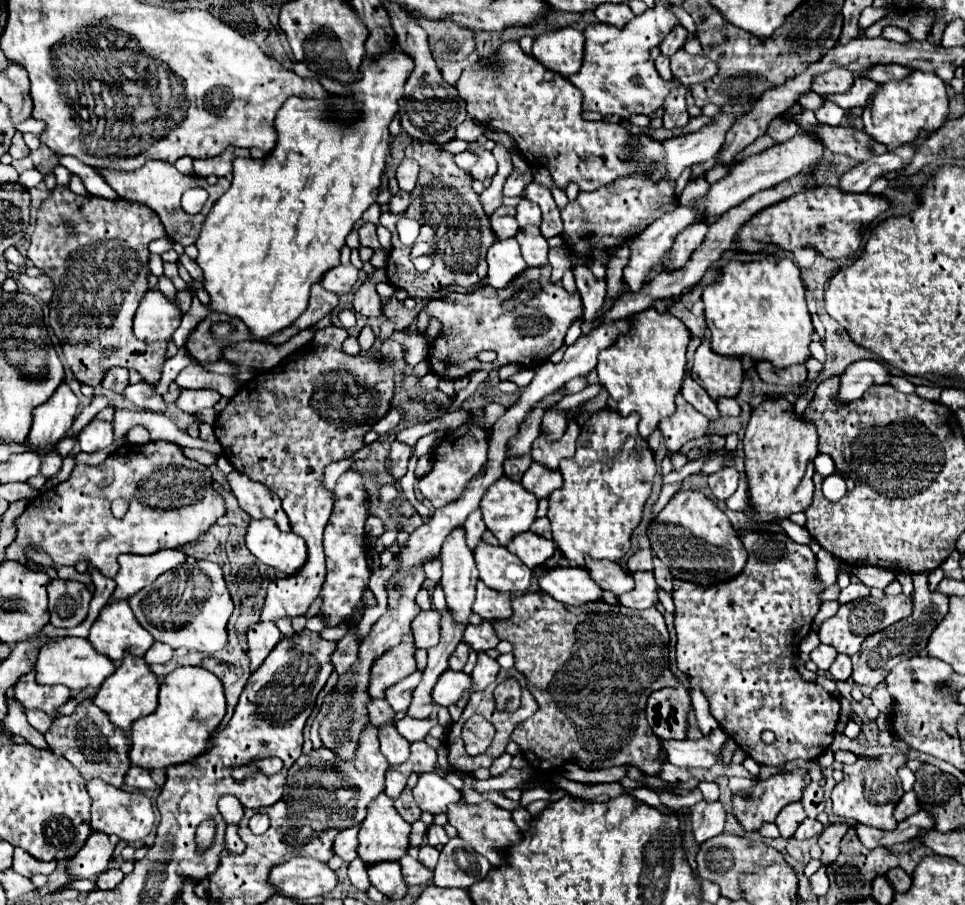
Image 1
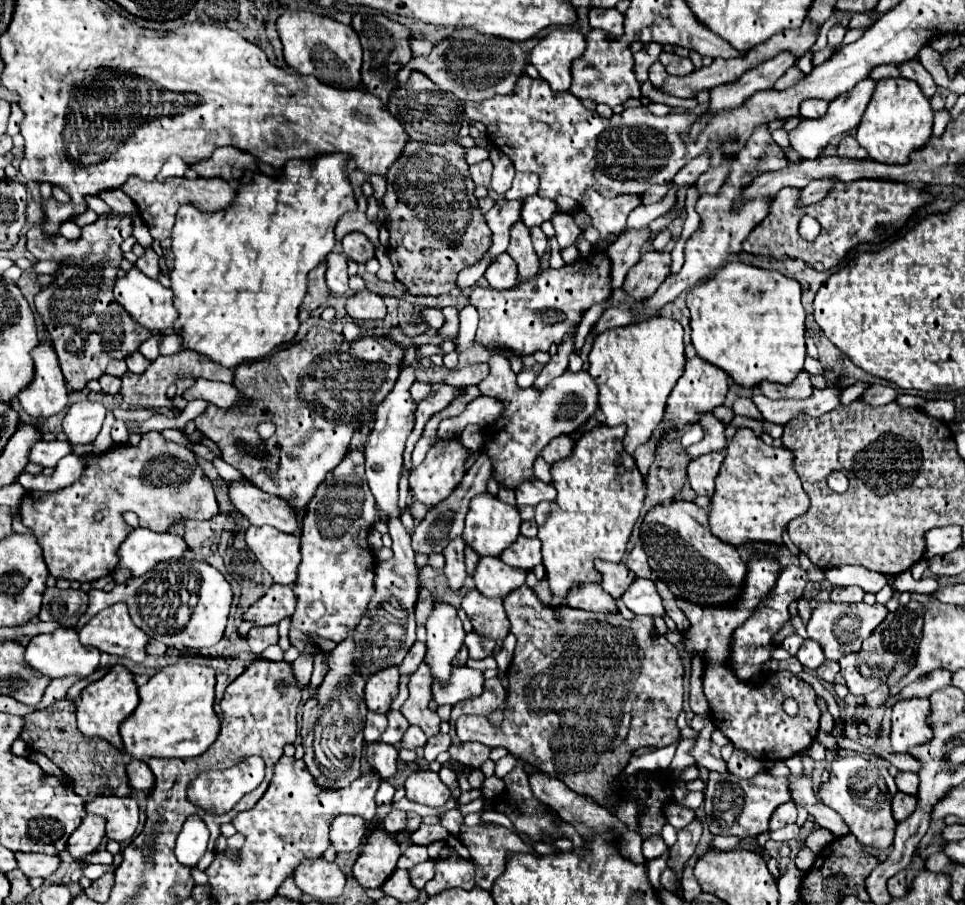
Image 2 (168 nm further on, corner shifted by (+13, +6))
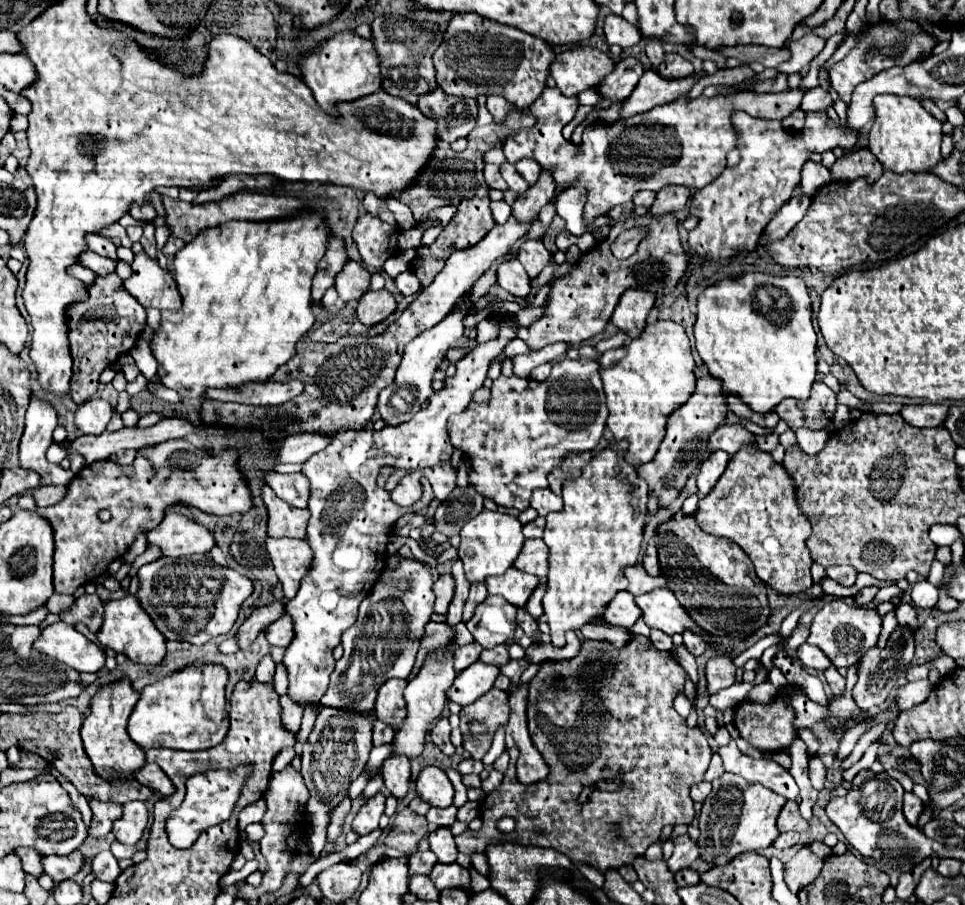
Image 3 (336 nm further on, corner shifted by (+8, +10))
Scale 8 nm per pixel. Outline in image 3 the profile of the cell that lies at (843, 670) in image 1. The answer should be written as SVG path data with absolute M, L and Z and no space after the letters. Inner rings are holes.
M828 667L828 669L824 671L824 675L826 675L826 681L828 681L832 693L834 693L834 695L842 695L846 681L844 681L844 677L838 673L838 669L836 669L836 667Z

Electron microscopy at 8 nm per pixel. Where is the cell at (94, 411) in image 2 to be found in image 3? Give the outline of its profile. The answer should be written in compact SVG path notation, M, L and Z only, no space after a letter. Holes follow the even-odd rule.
M92 397L76 411L76 427L84 435L100 435L112 417L112 407L100 397Z

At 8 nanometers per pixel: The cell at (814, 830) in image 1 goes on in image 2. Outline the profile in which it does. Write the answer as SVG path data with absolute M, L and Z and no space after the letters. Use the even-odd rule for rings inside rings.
M793 823L793 825L787 825L787 827L779 829L779 831L770 832L770 836L772 840L778 843L790 846L794 854L792 854L792 857L794 856L793 858L795 858L798 851L798 844L787 844L787 842L796 839L799 843L799 840L802 839L800 830L801 827L797 823Z

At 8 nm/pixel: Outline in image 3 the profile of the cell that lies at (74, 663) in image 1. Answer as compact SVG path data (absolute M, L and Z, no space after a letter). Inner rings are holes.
M56 621L42 629L40 637L34 641L34 647L80 673L100 671L106 659L104 651L96 643L88 641L64 621Z

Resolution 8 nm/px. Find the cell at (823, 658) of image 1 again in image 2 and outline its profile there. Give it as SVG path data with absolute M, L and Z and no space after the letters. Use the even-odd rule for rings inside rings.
M805 639L805 643L801 645L801 649L797 653L797 659L803 663L803 667L817 669L825 661L825 655L823 655L823 649L819 643L815 643L813 639Z

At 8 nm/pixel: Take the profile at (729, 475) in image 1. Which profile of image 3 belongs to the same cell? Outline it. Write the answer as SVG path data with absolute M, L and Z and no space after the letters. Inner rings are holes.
M714 451L698 469L698 491L700 495L708 495L712 491L712 487L716 485L716 481L720 479L720 475L724 473L726 465L728 465L730 457L724 451Z

